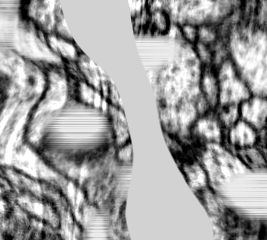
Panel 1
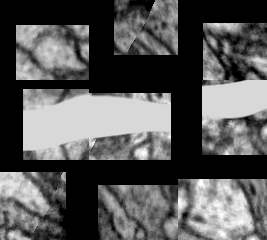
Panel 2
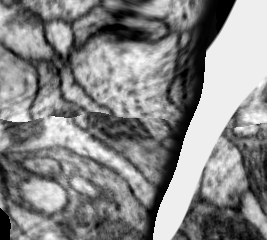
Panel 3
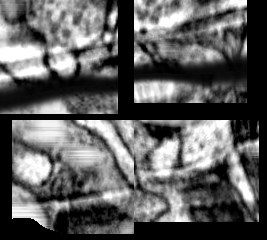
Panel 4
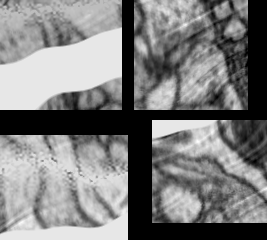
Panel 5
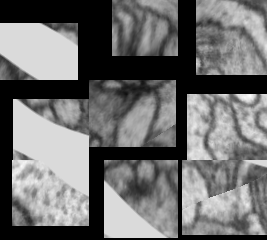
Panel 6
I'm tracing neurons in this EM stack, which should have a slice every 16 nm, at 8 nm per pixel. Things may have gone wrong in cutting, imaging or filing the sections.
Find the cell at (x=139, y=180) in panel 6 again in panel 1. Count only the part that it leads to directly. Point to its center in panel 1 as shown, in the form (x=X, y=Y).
(x=158, y=21)

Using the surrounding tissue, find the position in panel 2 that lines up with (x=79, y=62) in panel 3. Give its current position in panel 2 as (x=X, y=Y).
(x=119, y=33)

